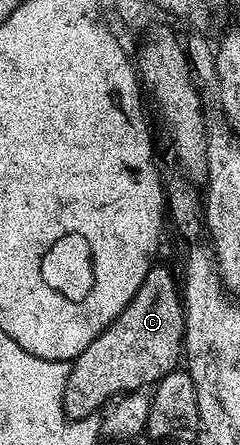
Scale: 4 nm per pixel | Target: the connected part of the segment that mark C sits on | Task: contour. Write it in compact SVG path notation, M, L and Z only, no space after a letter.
M153 265L148 270L146 281L142 281L130 305L126 305L116 320L98 337L94 337L90 345L86 345L79 357L71 360L64 394L64 411L69 419L85 419L87 415L96 415L105 404L115 400L121 393L147 388L147 383L155 385L166 377L166 373L177 370L179 363L176 362L179 359L181 362L184 351L184 300L177 276L175 279L166 268L160 266Z

